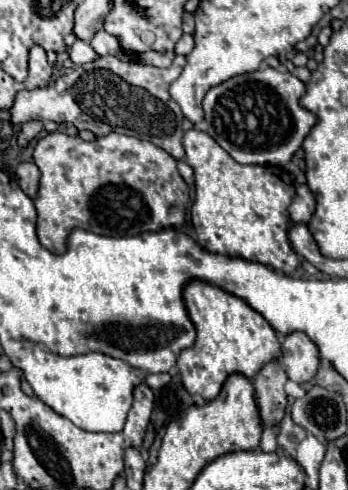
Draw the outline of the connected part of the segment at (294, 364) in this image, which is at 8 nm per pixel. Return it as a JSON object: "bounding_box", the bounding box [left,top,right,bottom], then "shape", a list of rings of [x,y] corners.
{"bounding_box":[280,331,320,383],"shape":[[[292,331],[284,337],[280,363],[294,383],[306,383],[318,371],[320,351],[306,333]]]}

